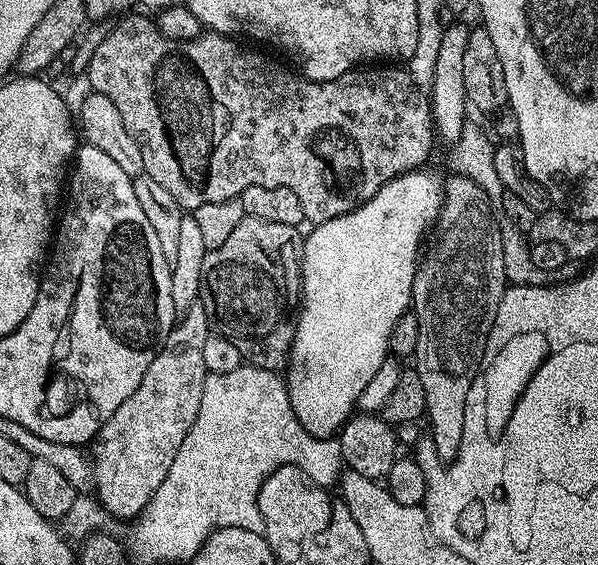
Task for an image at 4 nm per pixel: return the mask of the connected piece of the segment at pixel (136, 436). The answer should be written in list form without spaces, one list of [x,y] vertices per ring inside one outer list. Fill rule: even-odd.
[[[197,300],[192,308],[181,311],[174,327],[170,329],[168,340],[152,364],[148,364],[148,372],[144,372],[140,388],[136,388],[136,392],[132,392],[132,396],[128,396],[128,400],[124,400],[124,404],[112,412],[110,419],[103,422],[92,443],[92,490],[98,505],[109,517],[111,514],[114,518],[127,520],[137,518],[148,500],[152,500],[156,488],[164,484],[164,476],[168,476],[168,468],[172,468],[172,460],[176,460],[176,452],[180,452],[180,444],[184,444],[184,436],[188,436],[188,428],[192,428],[196,412],[200,412],[200,396],[204,396],[204,380],[208,373],[204,368],[204,344],[211,333],[201,301]]]

